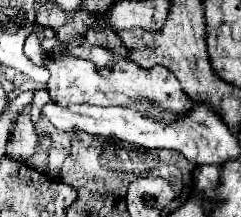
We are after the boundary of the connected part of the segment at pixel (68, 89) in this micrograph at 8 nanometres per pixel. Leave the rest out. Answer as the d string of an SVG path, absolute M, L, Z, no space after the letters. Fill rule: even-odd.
M52 53L46 61L46 69L50 71L50 97L58 105L90 103L90 105L100 105L100 107L108 107L108 105L128 105L130 107L136 101L148 99L160 107L172 109L174 115L184 113L192 105L192 101L182 93L178 79L162 65L156 65L152 69L142 69L142 67L134 65L132 61L120 59L118 61L118 77L116 77L116 69L112 69L112 73L108 77L104 77L104 75L96 73L94 63L90 63L86 59L78 59L78 57L62 53ZM128 65L132 65L132 71Z

